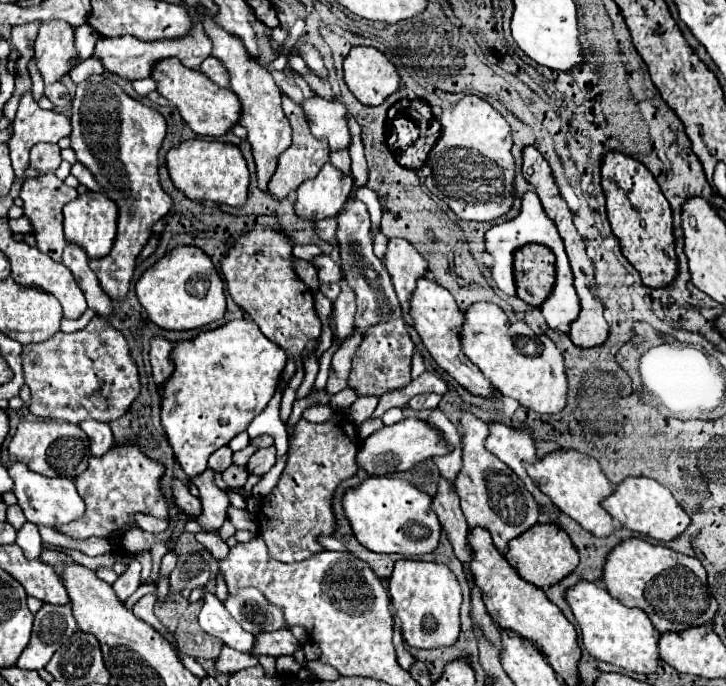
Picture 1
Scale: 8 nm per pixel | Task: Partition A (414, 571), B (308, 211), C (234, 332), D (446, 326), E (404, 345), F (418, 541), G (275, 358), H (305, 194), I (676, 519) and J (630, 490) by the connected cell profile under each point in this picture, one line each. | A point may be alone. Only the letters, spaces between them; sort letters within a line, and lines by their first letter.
A
B H
C G
D
E
F
I J

